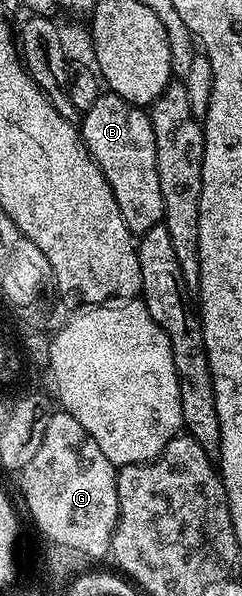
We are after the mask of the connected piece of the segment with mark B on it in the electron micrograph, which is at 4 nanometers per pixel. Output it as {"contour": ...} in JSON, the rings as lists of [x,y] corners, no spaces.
{"contour":[[[103,92],[99,100],[84,111],[79,129],[89,155],[97,161],[115,196],[115,204],[119,204],[119,212],[123,212],[129,233],[140,236],[162,225],[165,217],[163,192],[159,188],[155,132],[148,113],[142,107],[123,100],[118,94]]]}

